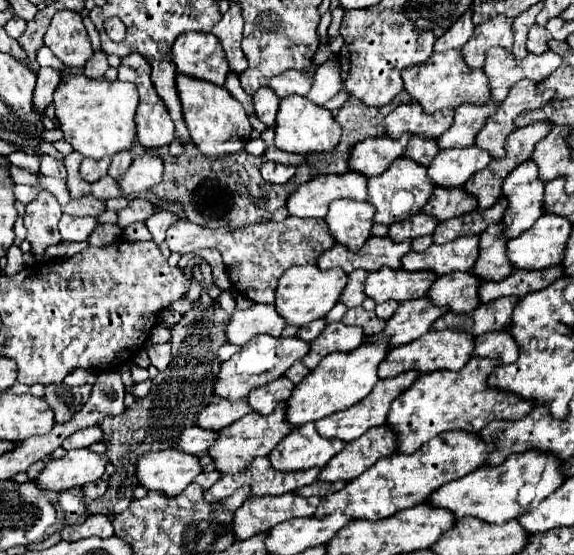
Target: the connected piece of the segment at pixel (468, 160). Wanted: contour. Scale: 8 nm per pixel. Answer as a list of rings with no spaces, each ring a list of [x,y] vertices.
[[[479,146],[441,150],[431,162],[427,174],[437,186],[463,186],[477,170],[491,164],[493,156]]]

